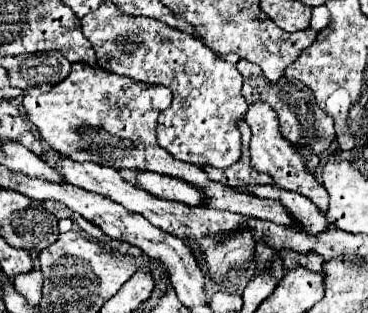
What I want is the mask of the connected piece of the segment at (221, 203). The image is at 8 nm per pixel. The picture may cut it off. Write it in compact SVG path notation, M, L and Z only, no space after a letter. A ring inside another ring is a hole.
M73 63L69 77L53 85L51 91L43 93L35 87L29 87L23 95L23 107L29 121L39 129L41 137L57 153L69 157L71 161L93 161L117 171L139 169L163 173L167 177L175 177L197 187L205 195L205 207L241 213L279 225L293 225L293 219L289 217L289 213L285 213L285 209L281 209L281 205L277 205L277 201L261 199L251 193L241 193L235 187L215 183L207 179L207 175L197 169L197 165L181 163L167 149L161 149L157 145L157 115L171 105L171 99L171 91L163 85L141 83L117 73L109 73L105 69L93 69L81 63Z

